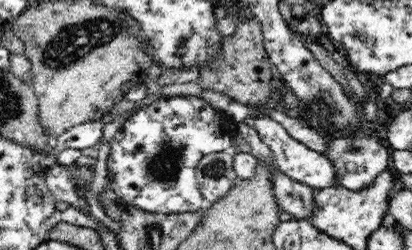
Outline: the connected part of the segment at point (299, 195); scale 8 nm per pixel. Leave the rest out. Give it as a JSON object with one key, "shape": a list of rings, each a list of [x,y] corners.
{"shape":[[[281,171],[277,173],[273,181],[279,209],[294,215],[295,219],[309,220],[315,207],[314,189],[289,178]]]}

